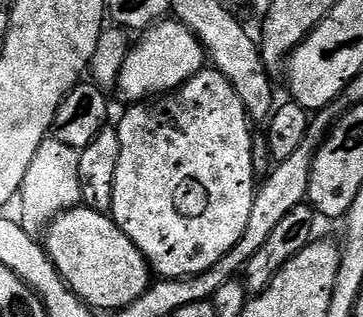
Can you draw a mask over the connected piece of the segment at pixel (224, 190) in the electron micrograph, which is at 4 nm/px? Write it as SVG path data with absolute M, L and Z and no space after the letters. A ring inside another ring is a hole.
M202 70L195 76L185 81L175 91L166 95L160 95L150 102L132 103L127 108L128 112L117 121L119 137L121 138L121 158L117 158L117 178L113 182L113 206L110 217L119 229L141 250L141 254L151 266L151 271L156 277L164 280L184 280L186 276L199 276L213 267L237 242L241 242L241 236L245 234L245 228L249 226L249 214L253 211L253 202L257 191L257 173L253 162L253 150L251 141L253 133L252 121L249 119L241 98L237 98L237 90L233 90L231 83L220 72L214 70Z

